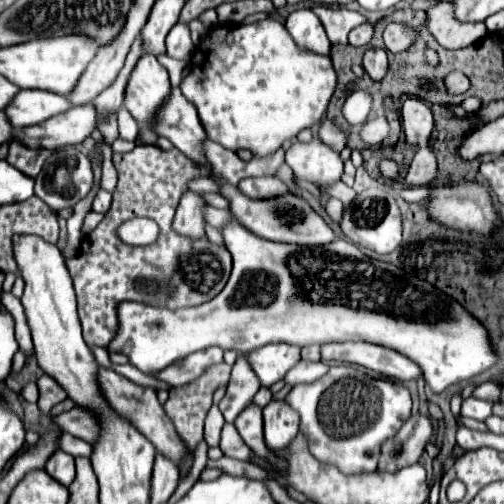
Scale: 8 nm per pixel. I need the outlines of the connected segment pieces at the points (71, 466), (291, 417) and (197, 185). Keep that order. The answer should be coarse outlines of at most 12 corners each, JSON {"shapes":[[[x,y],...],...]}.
{"shapes":[[[66,452],[50,456],[44,468],[54,480],[70,486],[75,459]],[[284,400],[264,408],[264,442],[286,450],[298,436],[298,414]],[[208,178],[188,182],[192,192],[218,192],[218,186]]]}

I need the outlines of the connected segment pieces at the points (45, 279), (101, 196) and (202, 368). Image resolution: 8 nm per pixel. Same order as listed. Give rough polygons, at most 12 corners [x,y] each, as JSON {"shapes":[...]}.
{"shapes":[[[14,236],[40,368],[106,408],[64,256]],[[100,190],[92,202],[94,212],[108,212],[112,194]],[[206,348],[164,368],[156,378],[184,386],[222,364],[220,348]]]}

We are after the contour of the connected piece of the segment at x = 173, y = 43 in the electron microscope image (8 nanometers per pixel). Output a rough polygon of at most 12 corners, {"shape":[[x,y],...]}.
{"shape":[[178,22],[168,38],[168,56],[190,60],[194,44],[186,22]]}

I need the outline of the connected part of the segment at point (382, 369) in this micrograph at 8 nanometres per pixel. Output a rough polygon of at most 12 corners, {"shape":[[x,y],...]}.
{"shape":[[332,342],[322,362],[340,360],[386,378],[416,380],[422,370],[404,354],[368,342]]}

